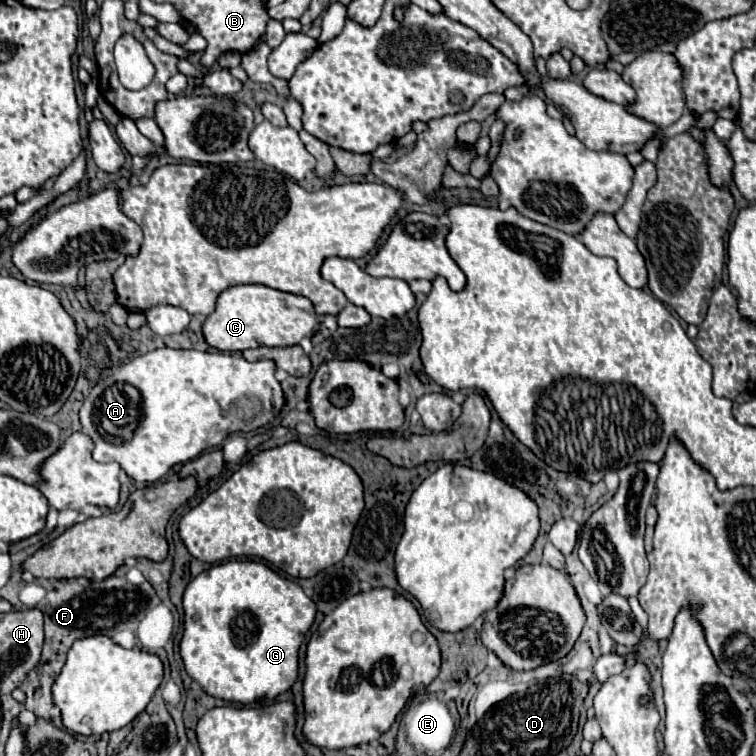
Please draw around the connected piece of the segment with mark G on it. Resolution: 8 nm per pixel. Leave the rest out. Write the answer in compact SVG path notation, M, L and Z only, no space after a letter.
M226 561L226 563L218 563L214 567L210 567L208 571L202 571L198 577L194 577L184 593L184 635L182 635L182 643L180 643L180 655L184 659L184 667L188 671L188 675L198 681L202 685L202 689L214 697L226 699L226 701L238 701L244 705L256 703L260 699L276 699L280 693L286 693L298 679L298 651L300 645L306 637L306 633L310 631L312 623L316 617L316 603L302 591L302 587L286 577L280 577L276 571L272 571L268 565L260 563L260 561Z

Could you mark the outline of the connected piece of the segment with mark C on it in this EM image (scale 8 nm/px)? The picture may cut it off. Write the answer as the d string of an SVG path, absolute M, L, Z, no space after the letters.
M236 285L220 293L214 313L206 319L202 333L206 343L220 351L238 353L250 347L290 347L302 337L312 337L320 323L310 299L266 285Z

